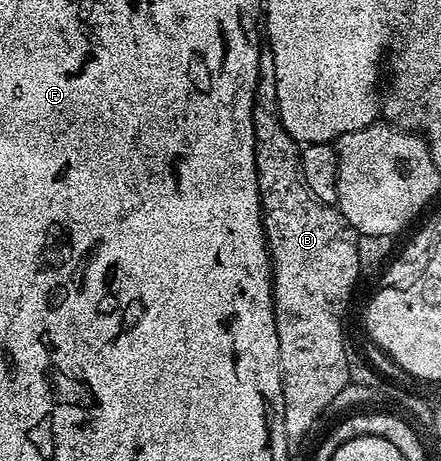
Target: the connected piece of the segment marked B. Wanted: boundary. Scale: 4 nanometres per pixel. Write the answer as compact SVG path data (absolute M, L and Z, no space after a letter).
M265 52L261 56L261 79L257 81L257 99L253 105L253 127L255 128L255 164L257 165L257 183L261 197L261 217L265 224L265 240L269 243L269 256L273 267L273 311L275 312L275 332L279 336L279 364L281 365L281 383L283 384L283 400L285 401L285 431L290 443L297 444L305 438L305 433L317 422L317 417L328 411L330 404L340 399L345 393L345 387L350 385L348 374L348 356L350 351L345 348L345 330L341 325L345 322L345 309L353 298L353 289L357 286L357 277L363 273L359 260L359 248L356 230L349 225L349 221L341 215L336 206L328 206L315 200L313 193L301 175L301 146L283 128L281 117L277 111L277 93L275 92L275 64L273 55Z

